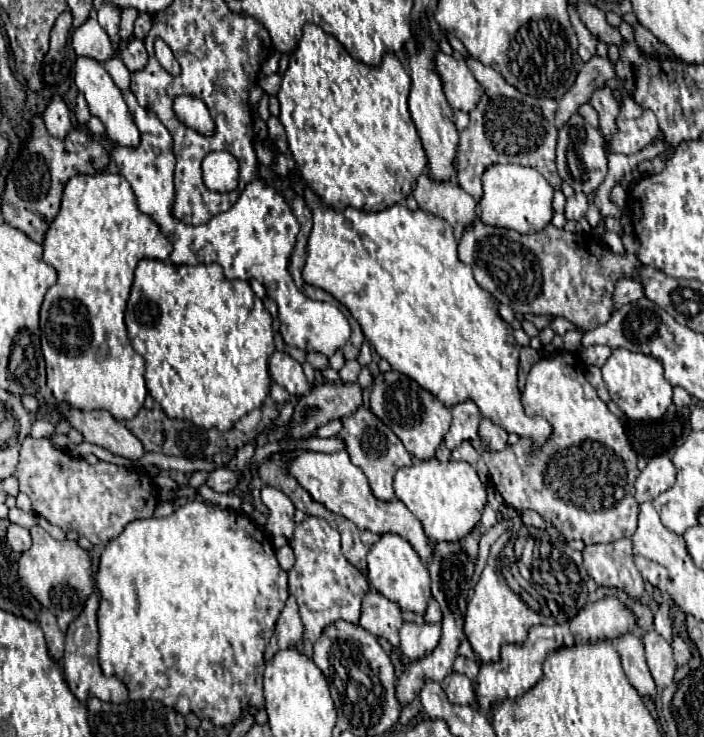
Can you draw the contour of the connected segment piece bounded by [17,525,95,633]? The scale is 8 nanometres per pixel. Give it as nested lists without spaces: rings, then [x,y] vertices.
[[[39,525],[31,527],[31,537],[33,537],[31,549],[25,551],[17,561],[19,577],[27,585],[31,595],[35,595],[35,599],[57,617],[59,629],[65,633],[69,623],[79,617],[89,595],[93,593],[95,581],[91,571],[91,555],[85,549],[81,549],[77,541],[53,539]]]

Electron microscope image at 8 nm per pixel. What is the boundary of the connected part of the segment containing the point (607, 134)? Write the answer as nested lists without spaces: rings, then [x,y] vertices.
[[[599,87],[591,97],[591,105],[599,113],[603,137],[611,143],[617,133],[617,115],[619,115],[619,105],[613,97],[613,91],[609,87]]]

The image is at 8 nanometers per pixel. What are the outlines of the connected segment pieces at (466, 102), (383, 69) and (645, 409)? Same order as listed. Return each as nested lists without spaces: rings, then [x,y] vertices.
[[[439,51],[435,55],[435,69],[443,79],[447,103],[457,111],[471,113],[477,107],[483,89],[473,77],[467,63],[463,59],[459,61],[453,55],[445,55]]]
[[[307,23],[297,49],[291,53],[289,69],[283,75],[281,89],[277,93],[281,103],[281,123],[287,133],[287,143],[301,179],[311,187],[315,195],[335,211],[347,207],[377,213],[405,201],[417,177],[427,169],[427,157],[423,143],[417,135],[415,123],[407,109],[411,77],[393,53],[383,57],[381,67],[369,67],[353,59],[345,47],[319,25]]]
[[[613,349],[607,363],[601,367],[603,381],[607,385],[607,391],[611,399],[621,407],[621,411],[635,421],[645,419],[661,419],[671,405],[673,387],[663,375],[663,365],[649,355],[643,353],[631,353],[627,349]]]

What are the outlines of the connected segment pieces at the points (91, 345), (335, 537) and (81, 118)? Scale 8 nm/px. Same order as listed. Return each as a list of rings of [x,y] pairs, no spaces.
[[[97,173],[77,175],[63,191],[61,211],[49,225],[43,241],[43,261],[57,271],[57,283],[47,291],[41,305],[41,347],[47,365],[47,387],[53,391],[59,403],[69,403],[81,411],[103,409],[117,421],[133,419],[143,407],[145,389],[145,361],[131,347],[127,327],[123,323],[129,289],[133,283],[133,271],[141,259],[165,261],[171,253],[171,243],[161,229],[143,215],[137,207],[135,193],[123,175]]]
[[[307,517],[303,523],[299,523],[295,527],[295,533],[289,541],[289,545],[293,547],[295,551],[295,565],[293,569],[289,571],[289,595],[293,595],[297,599],[297,605],[299,605],[299,615],[301,615],[301,623],[305,627],[303,631],[303,653],[313,659],[313,645],[315,641],[323,635],[323,631],[343,619],[347,623],[353,623],[357,625],[359,623],[359,617],[361,617],[361,603],[363,603],[363,597],[365,593],[369,591],[369,583],[367,583],[367,577],[357,569],[353,567],[343,555],[341,555],[341,547],[339,547],[339,533],[325,521],[325,519],[319,519],[319,517]]]
[[[79,93],[77,95],[77,107],[75,107],[75,117],[81,125],[85,125],[89,119],[91,119],[91,113],[89,113],[89,107],[87,107],[87,101],[83,99],[83,95]]]

